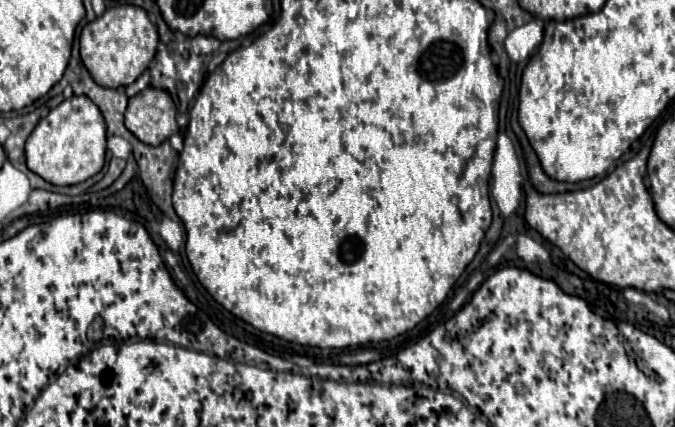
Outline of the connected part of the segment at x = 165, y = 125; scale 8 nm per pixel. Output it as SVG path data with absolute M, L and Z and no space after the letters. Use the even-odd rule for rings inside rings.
M148 86L128 100L124 112L126 128L144 144L158 146L170 134L178 132L176 106L170 94L162 88Z

